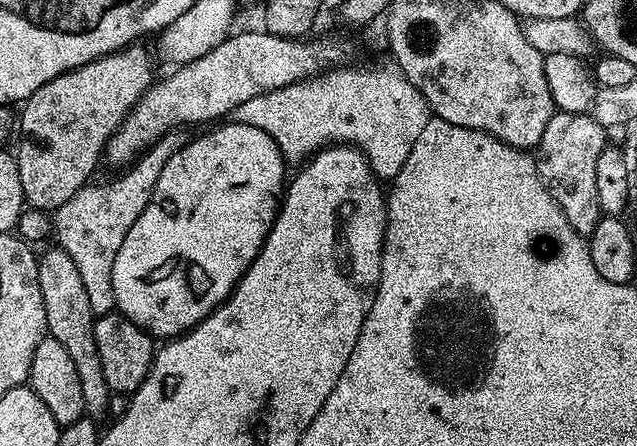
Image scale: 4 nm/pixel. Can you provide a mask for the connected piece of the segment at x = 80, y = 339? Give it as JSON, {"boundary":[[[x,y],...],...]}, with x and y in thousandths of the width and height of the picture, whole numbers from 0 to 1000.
{"boundary":[[[82,554],[60,576],[60,632],[63,661],[69,661],[72,744],[77,756],[88,760],[88,769],[94,769],[94,778],[100,778],[100,787],[107,787],[107,805],[113,805],[119,823],[119,841],[126,848],[126,886],[132,886],[133,933],[141,939],[165,937],[174,879],[163,850],[163,823],[157,823],[157,791],[151,787],[149,706],[138,679],[126,612],[104,561]]]}

